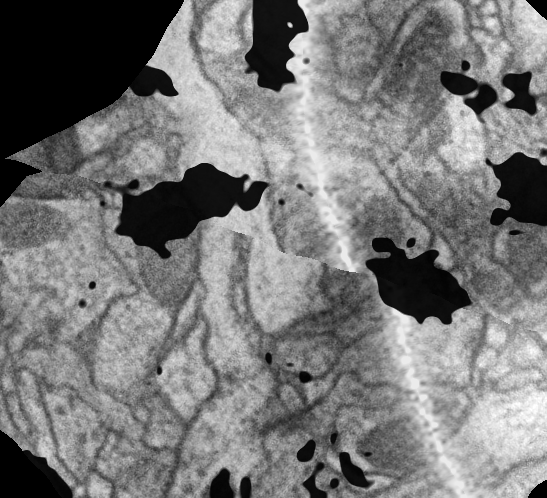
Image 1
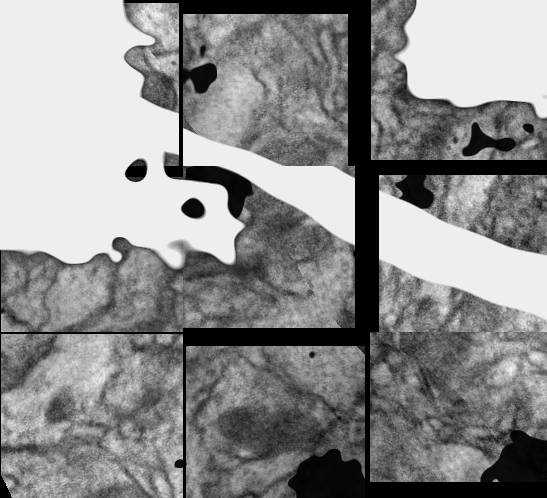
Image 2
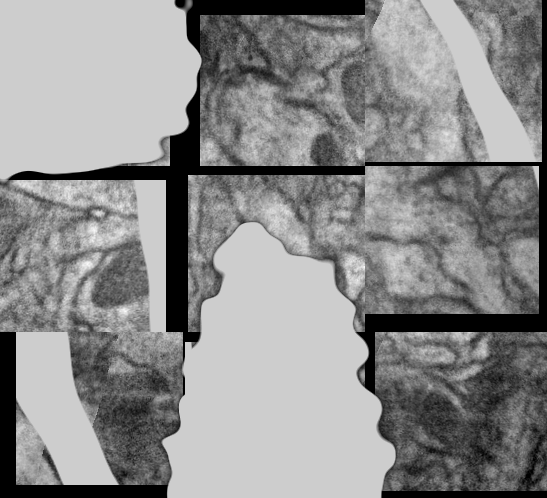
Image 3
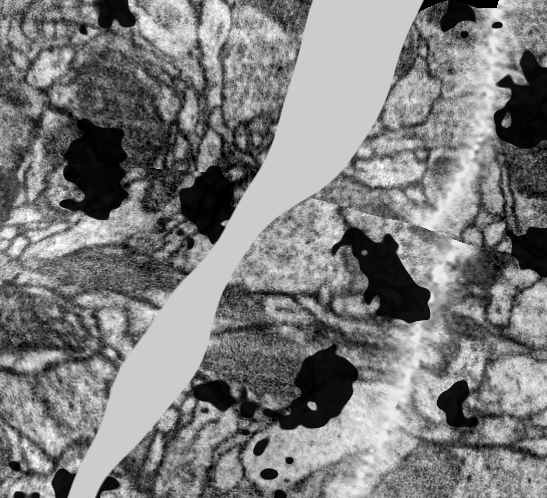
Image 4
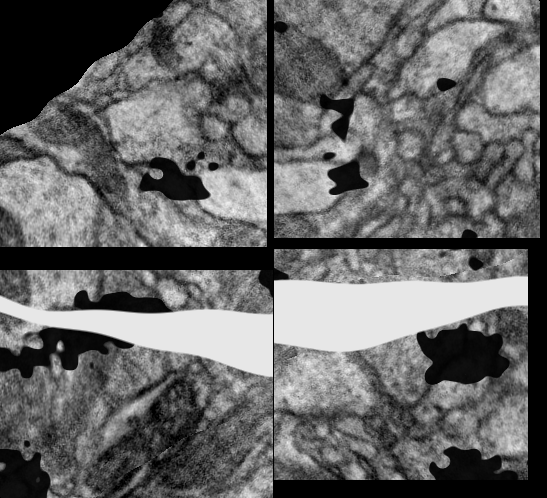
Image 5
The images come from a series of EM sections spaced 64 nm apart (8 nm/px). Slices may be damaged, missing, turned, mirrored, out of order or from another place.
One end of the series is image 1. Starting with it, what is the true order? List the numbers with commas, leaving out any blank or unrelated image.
1, 3, 2, 4, 5

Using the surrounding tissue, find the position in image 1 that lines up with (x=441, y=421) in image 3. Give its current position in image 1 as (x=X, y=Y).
(x=526, y=245)

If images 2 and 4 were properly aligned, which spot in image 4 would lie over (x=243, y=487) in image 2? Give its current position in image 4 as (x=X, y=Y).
(x=420, y=169)

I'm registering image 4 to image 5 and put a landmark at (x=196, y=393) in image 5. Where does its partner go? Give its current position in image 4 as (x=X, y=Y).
(x=91, y=327)

